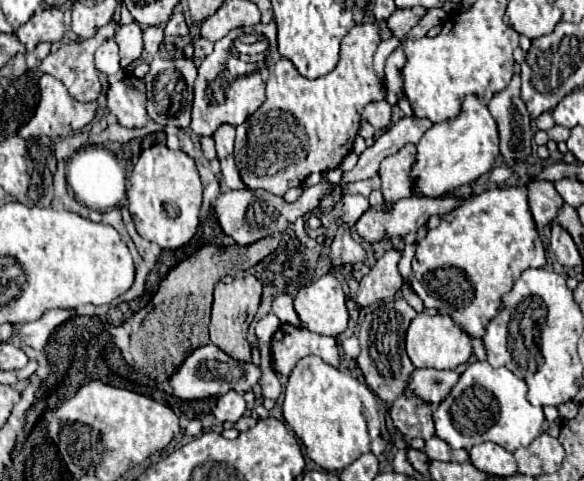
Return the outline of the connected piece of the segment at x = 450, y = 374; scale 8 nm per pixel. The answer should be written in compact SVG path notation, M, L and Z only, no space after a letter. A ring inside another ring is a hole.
M417 368L411 376L407 390L423 398L425 402L439 404L451 388L457 384L459 374L453 370L433 370L433 368Z

